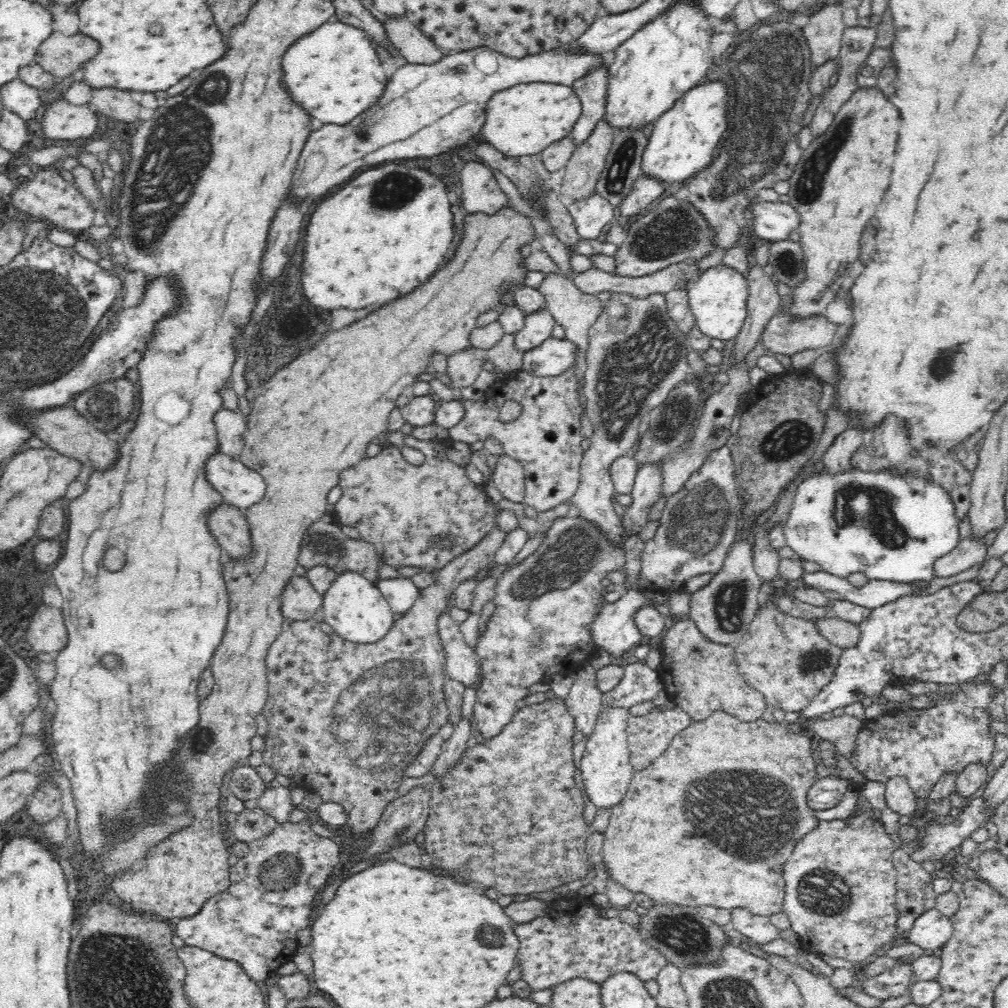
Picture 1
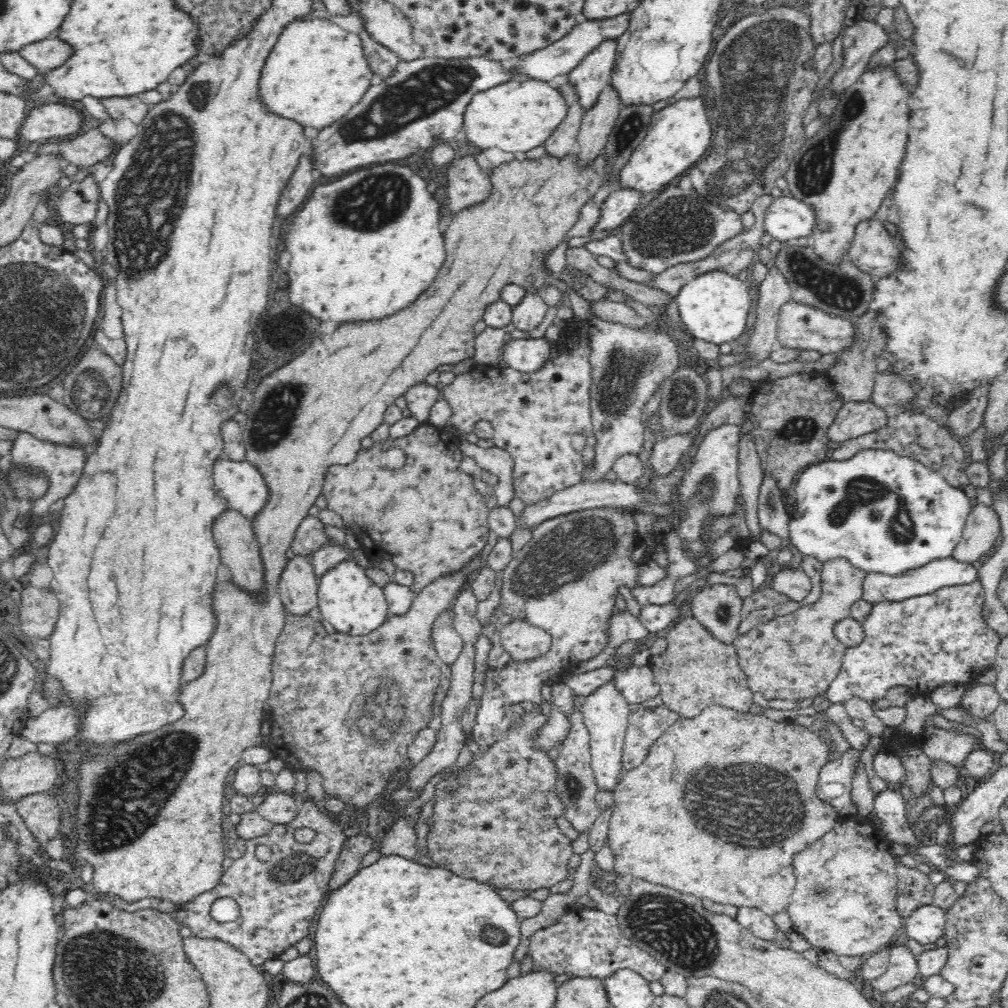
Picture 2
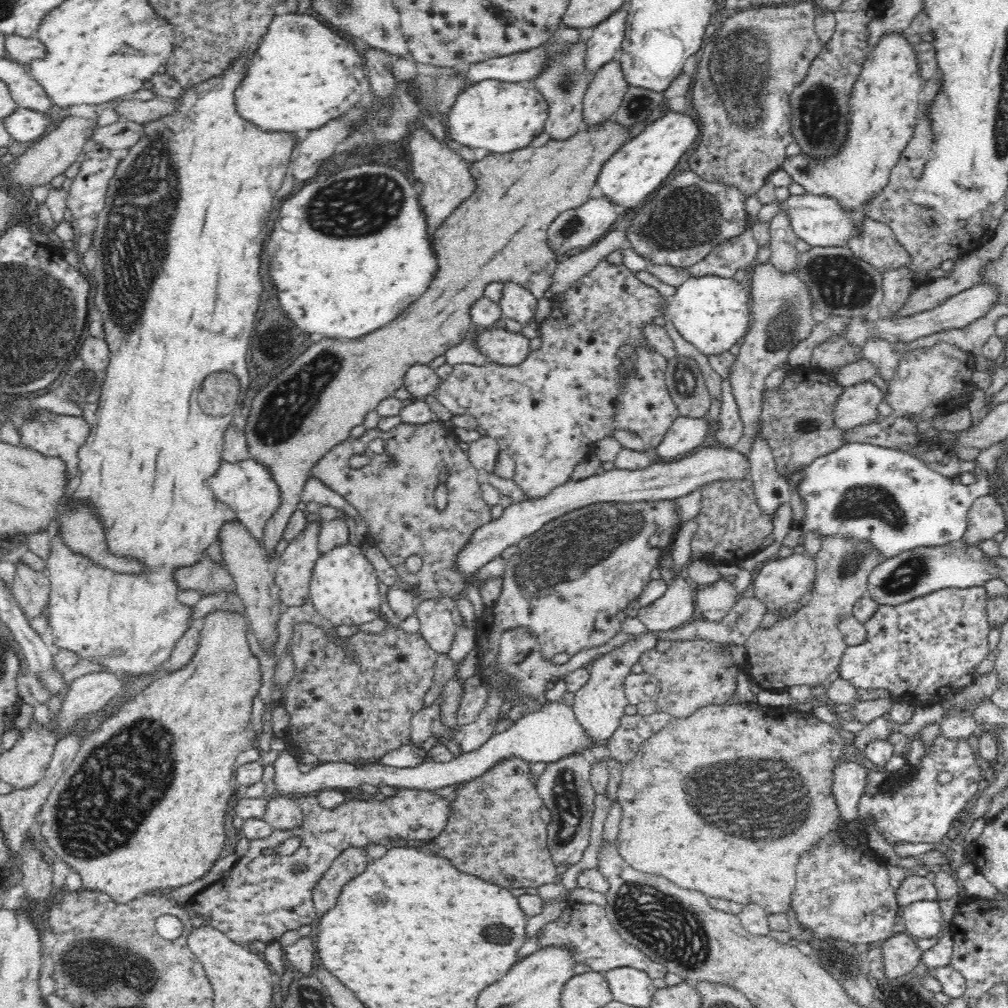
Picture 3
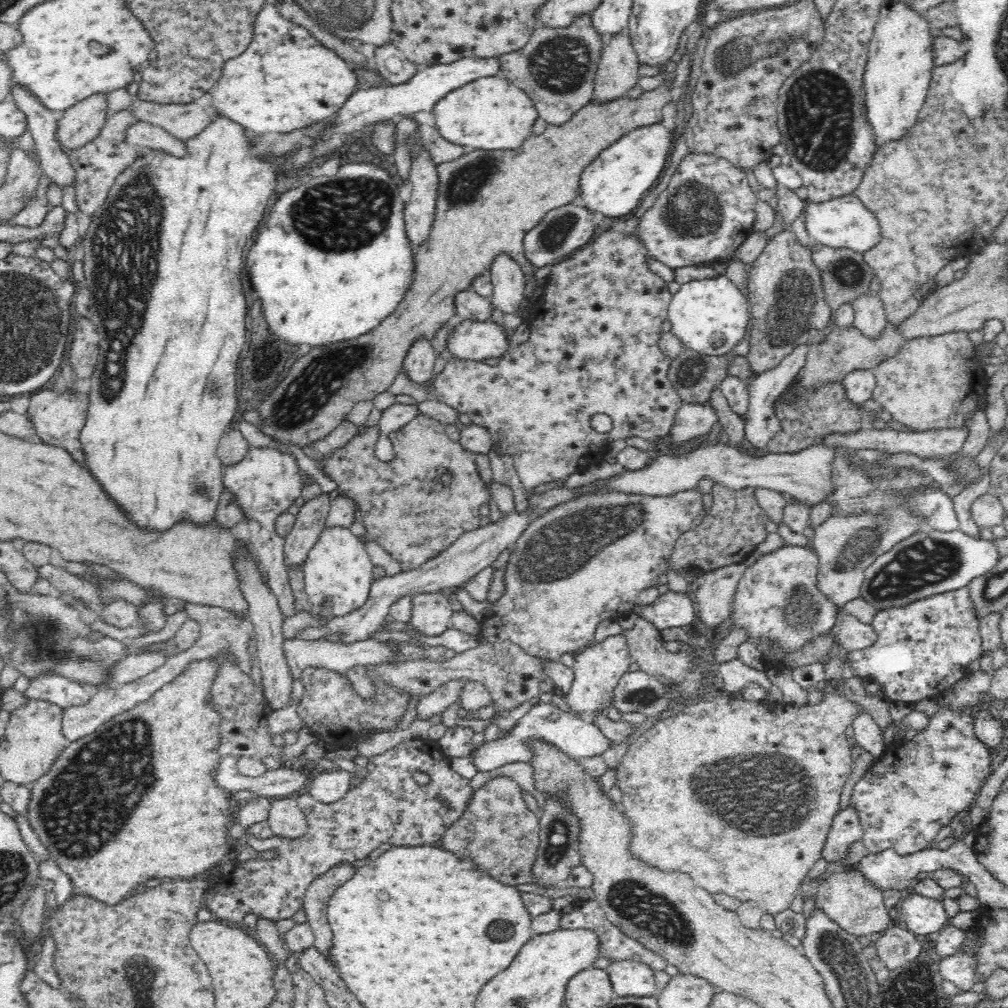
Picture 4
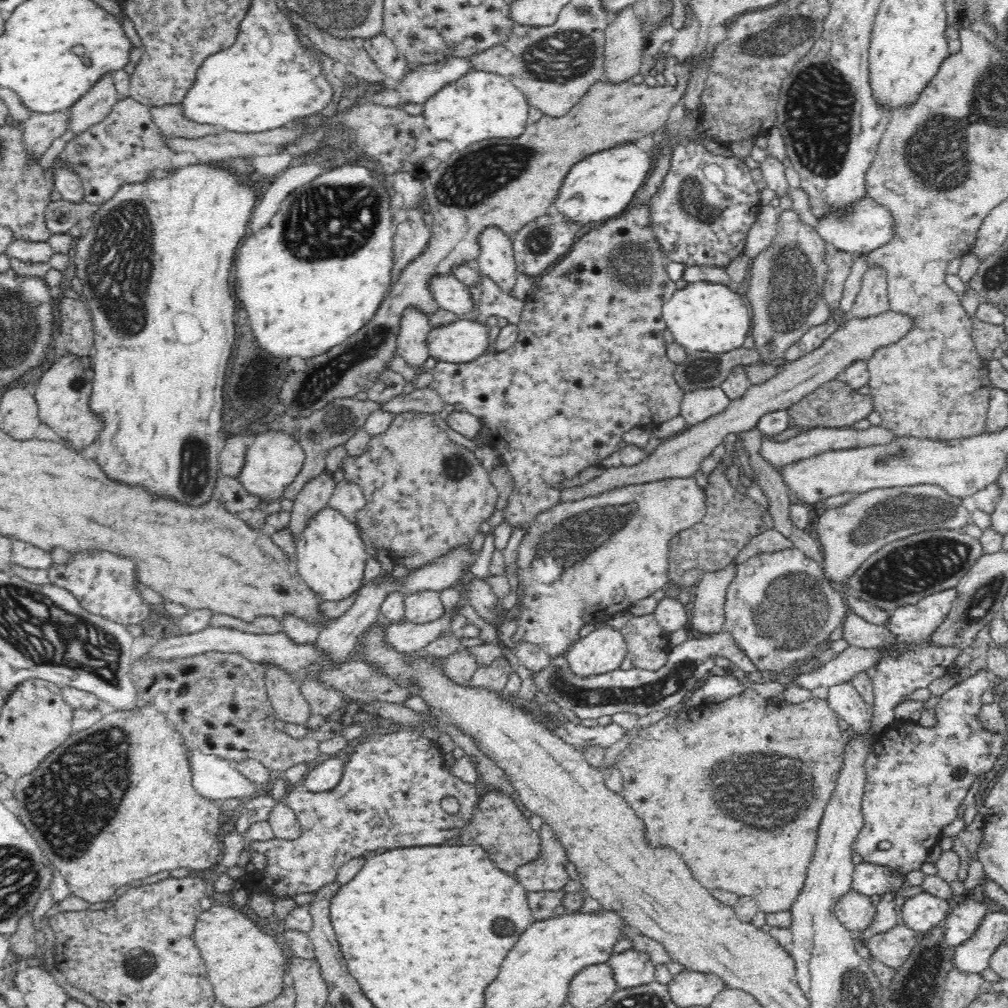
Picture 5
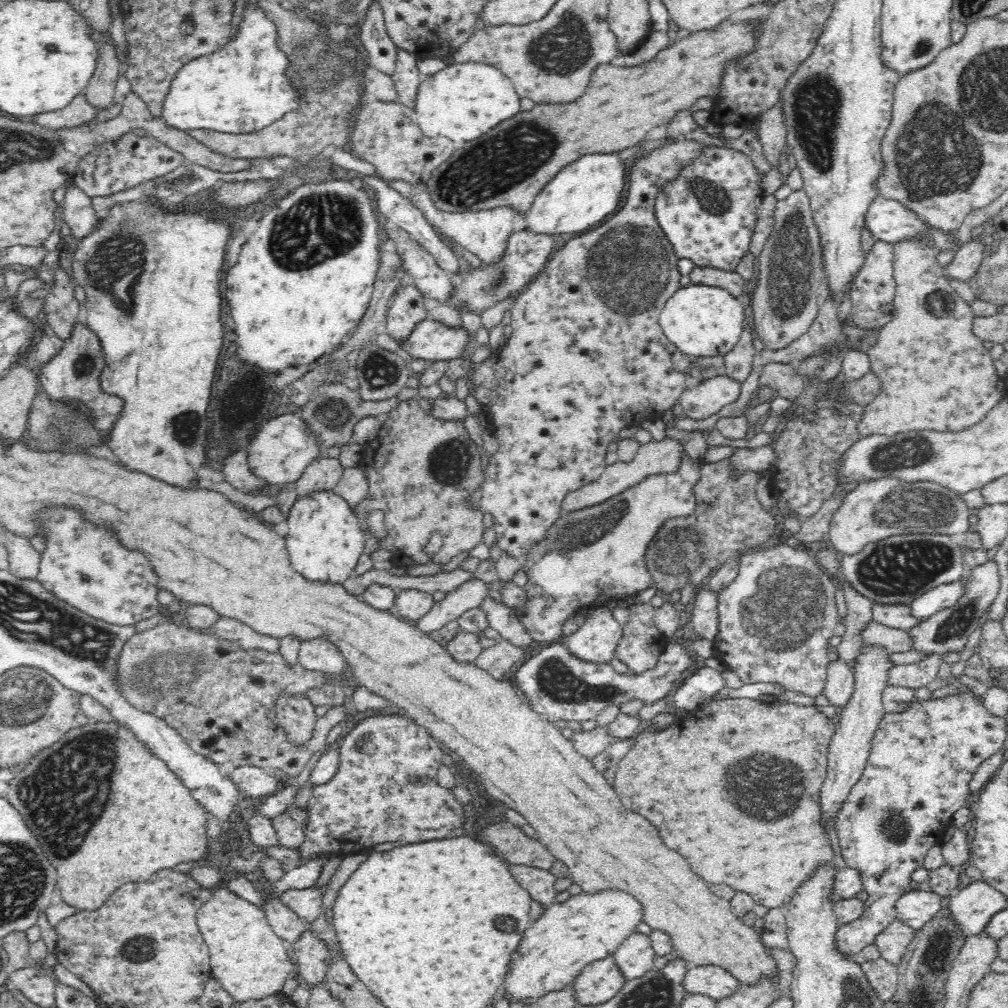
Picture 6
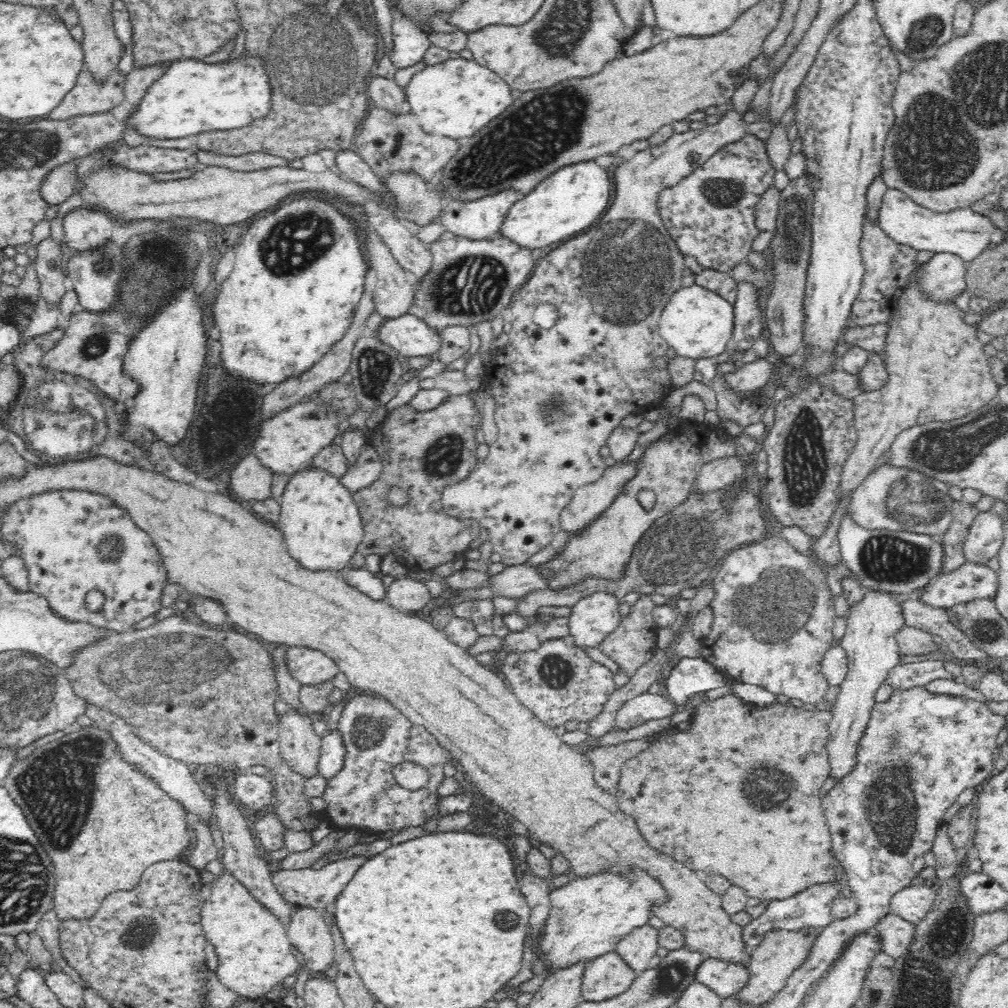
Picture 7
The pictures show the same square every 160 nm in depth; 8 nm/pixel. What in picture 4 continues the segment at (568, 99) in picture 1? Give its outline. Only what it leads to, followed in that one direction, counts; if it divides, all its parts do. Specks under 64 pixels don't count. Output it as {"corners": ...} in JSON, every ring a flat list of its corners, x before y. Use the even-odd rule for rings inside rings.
{"corners":[[486,76,451,90,438,99,430,111,439,135,456,145,475,149,492,148,512,150,518,148,533,134,532,126,537,120,534,104,517,86,503,76]]}

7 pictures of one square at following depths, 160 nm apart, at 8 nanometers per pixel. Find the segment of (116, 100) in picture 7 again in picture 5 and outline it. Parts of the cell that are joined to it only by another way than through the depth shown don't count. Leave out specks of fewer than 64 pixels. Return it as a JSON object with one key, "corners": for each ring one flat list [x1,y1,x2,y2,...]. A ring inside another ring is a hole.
{"corners":[[71,110,57,111,51,114,33,113,21,126,23,128,24,143,32,157,40,157,48,147,60,138,70,127,73,116]]}

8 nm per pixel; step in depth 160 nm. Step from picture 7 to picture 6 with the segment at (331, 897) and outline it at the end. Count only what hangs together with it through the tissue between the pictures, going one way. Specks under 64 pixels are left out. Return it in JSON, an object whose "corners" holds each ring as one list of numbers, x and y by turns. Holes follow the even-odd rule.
{"corners":[[329,883,318,886,318,888,314,886,314,888,302,888,302,890,288,888,288,890,282,892,280,898,296,914,306,919,306,922,311,923,322,914,322,900,324,900,324,894,326,894,328,888,330,888]]}

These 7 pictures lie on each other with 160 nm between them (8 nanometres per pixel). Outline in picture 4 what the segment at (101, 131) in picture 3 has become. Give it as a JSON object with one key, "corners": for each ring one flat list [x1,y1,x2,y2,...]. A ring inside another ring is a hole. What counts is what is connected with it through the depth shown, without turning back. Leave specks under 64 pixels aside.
{"corners":[[140,121,128,128,126,132,128,143,136,146,147,146,152,151,161,150,170,156,182,157,188,155,186,141,172,136,167,130]]}

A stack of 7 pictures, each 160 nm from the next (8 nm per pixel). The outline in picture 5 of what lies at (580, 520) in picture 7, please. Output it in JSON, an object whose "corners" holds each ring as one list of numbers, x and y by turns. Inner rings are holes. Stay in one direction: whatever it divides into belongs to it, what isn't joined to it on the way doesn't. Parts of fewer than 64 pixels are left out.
{"corners":[[892,310,878,316,859,319,849,317,845,323,826,340,823,340,814,350,803,354,800,358,785,361,780,372,762,384,753,384,740,397,730,401,728,408,699,422,684,428,672,435,633,465,606,467,600,476,587,483,562,490,562,502,576,502,584,498,596,498,610,490,633,484,649,483,666,478,692,477,699,470,700,463,707,458,717,445,730,433,746,432,757,426,757,422,767,412,786,409,811,393,819,384,827,380,839,378,844,369,855,360,867,360,874,349,880,345,890,344,901,339,908,330,913,329,911,318]]}

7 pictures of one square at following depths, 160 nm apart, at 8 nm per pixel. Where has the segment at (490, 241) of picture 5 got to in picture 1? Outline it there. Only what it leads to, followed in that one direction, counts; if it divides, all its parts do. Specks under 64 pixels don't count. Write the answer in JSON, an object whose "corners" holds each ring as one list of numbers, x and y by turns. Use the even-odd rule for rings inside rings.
{"corners":[[547,307,525,313,524,326,522,330,515,333,516,348,524,352,526,349,539,345,552,336,555,325,555,319]]}

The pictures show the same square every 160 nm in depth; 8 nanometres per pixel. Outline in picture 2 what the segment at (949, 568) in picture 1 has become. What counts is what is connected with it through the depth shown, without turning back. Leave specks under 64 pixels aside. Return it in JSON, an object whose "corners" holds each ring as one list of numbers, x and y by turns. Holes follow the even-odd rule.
{"corners":[[978,503,971,508,961,542,952,556,962,562,974,562,988,553,1000,536,1001,523,994,507]]}

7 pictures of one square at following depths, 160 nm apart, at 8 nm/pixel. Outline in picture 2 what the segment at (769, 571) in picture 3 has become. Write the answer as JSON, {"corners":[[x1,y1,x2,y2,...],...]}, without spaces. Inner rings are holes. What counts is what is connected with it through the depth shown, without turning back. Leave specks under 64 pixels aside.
{"corners":[[801,566,783,567,768,577,766,587,792,601,802,602,812,588,811,579]]}

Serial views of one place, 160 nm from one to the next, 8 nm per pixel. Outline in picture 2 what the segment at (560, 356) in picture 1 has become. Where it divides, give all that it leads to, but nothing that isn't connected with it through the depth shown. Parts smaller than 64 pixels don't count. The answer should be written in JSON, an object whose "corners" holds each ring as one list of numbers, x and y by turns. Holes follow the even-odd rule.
{"corners":[[529,336,518,340,504,340,501,351,501,363,514,371,532,372,547,361,549,341]]}

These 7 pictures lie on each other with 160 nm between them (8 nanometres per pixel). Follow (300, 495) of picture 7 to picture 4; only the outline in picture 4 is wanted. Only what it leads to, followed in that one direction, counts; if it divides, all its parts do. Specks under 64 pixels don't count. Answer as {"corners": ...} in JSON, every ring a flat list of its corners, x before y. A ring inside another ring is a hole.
{"corners":[[324,526,314,548,310,548,303,566,305,592,313,612,332,618,362,606,370,592,373,568,364,542,358,536,354,536,352,530,344,526]]}

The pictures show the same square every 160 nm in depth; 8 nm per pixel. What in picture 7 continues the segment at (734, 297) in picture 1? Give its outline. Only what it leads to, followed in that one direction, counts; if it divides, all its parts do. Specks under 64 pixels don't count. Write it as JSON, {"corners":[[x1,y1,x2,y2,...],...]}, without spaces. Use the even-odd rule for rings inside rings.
{"corners":[[696,284,689,287,680,287,679,290,672,293,670,300,667,300,663,311,659,315,659,320,659,336,668,343,670,348,676,350,677,356,692,360,720,355,726,349,729,349,733,338,733,305,720,298,715,292,706,290]]}

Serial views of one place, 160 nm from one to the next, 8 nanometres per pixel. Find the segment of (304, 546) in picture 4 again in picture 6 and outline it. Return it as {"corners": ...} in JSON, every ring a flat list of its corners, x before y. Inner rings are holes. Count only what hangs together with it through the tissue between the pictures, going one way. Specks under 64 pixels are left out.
{"corners":[[326,453,316,457,294,483,297,495,305,495,312,489,333,489,342,478,344,468,338,458,329,458]]}

